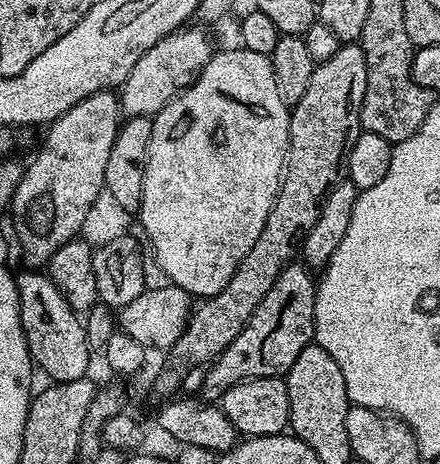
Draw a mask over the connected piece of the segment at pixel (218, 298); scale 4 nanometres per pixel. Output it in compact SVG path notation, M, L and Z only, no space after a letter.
M344 42L341 43L338 54L334 54L331 58L326 58L326 62L316 64L310 74L310 83L306 86L306 94L302 94L302 98L296 104L291 105L290 115L288 118L288 159L284 175L280 181L280 192L276 195L274 206L270 210L270 214L266 218L266 226L262 226L262 234L258 234L258 242L254 242L254 246L250 246L250 254L246 254L246 258L242 258L242 262L238 266L238 270L234 270L234 278L230 278L230 282L226 282L226 286L222 286L222 290L218 294L207 297L203 301L204 304L195 309L192 315L188 317L188 324L184 328L182 338L178 338L176 345L170 349L170 356L173 356L180 364L201 364L207 366L212 363L216 357L222 354L222 350L226 350L226 346L230 346L230 342L234 342L234 338L238 338L238 334L242 334L242 330L246 326L246 322L250 318L250 314L254 314L254 310L258 310L258 302L262 302L262 298L266 298L266 294L270 294L270 286L274 286L274 282L278 278L278 274L282 274L282 270L286 265L293 263L297 259L298 253L304 247L304 239L306 234L310 234L310 230L314 230L314 222L318 222L318 214L322 214L322 206L326 202L326 198L330 194L330 190L334 190L334 186L338 186L342 177L346 172L348 156L351 154L351 148L357 142L362 131L360 126L360 111L362 110L362 98L366 94L366 54L360 48L359 43Z

